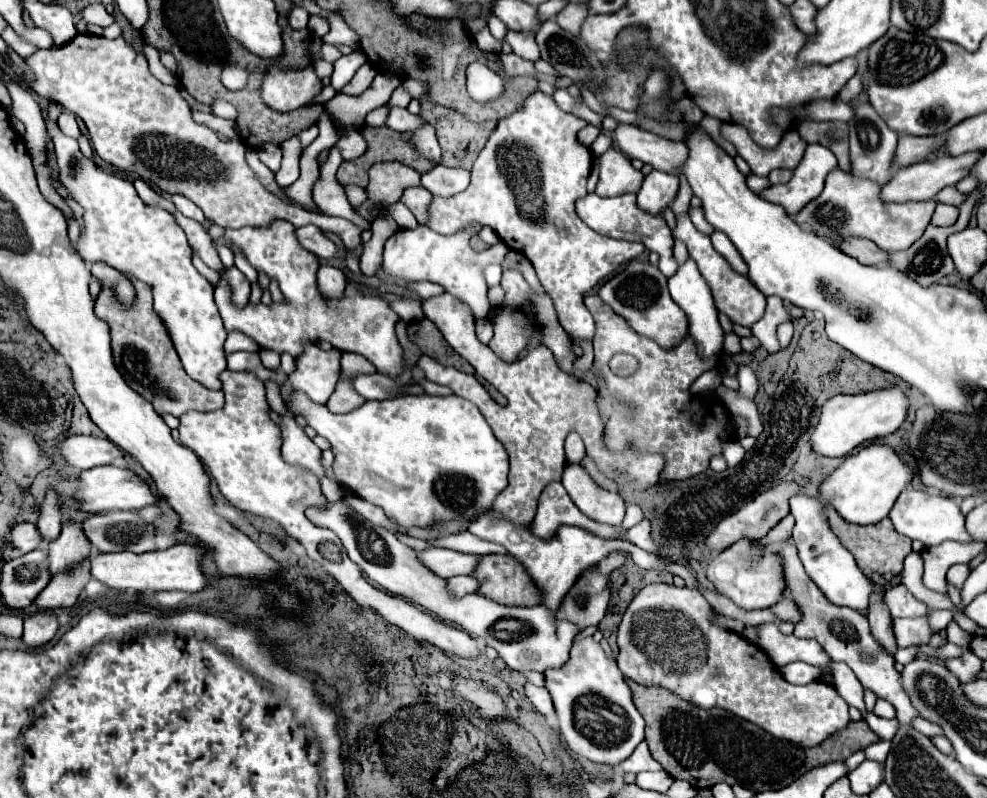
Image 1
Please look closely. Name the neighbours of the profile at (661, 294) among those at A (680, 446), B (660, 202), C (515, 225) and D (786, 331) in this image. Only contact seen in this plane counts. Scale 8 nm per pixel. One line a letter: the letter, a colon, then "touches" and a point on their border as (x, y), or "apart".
A: touches (636, 329)
B: apart
C: touches (621, 269)
D: apart

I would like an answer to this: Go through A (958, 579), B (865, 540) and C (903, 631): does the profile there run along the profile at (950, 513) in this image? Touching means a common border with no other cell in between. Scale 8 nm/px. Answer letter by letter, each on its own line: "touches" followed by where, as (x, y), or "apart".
A: apart
B: touches (894, 527)
C: apart

